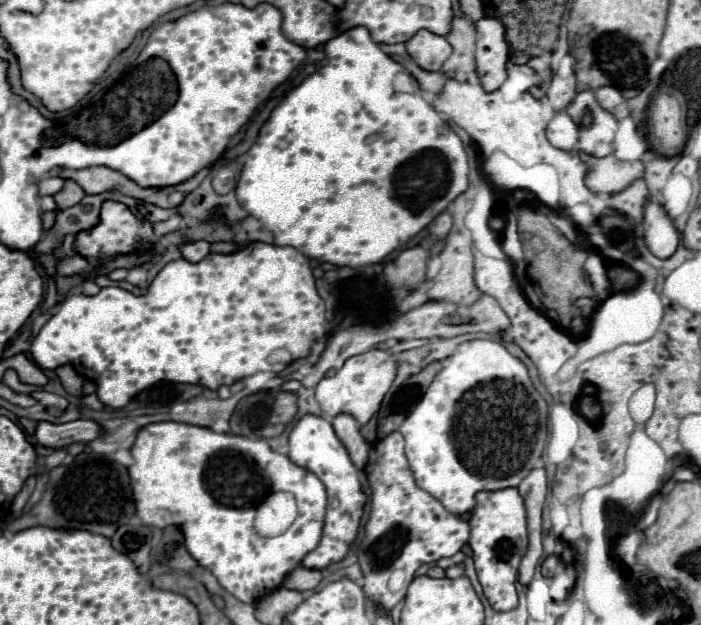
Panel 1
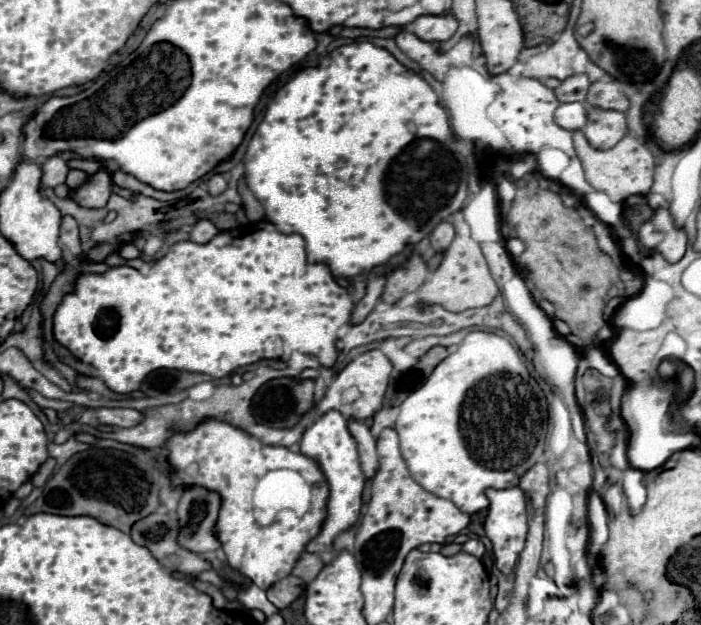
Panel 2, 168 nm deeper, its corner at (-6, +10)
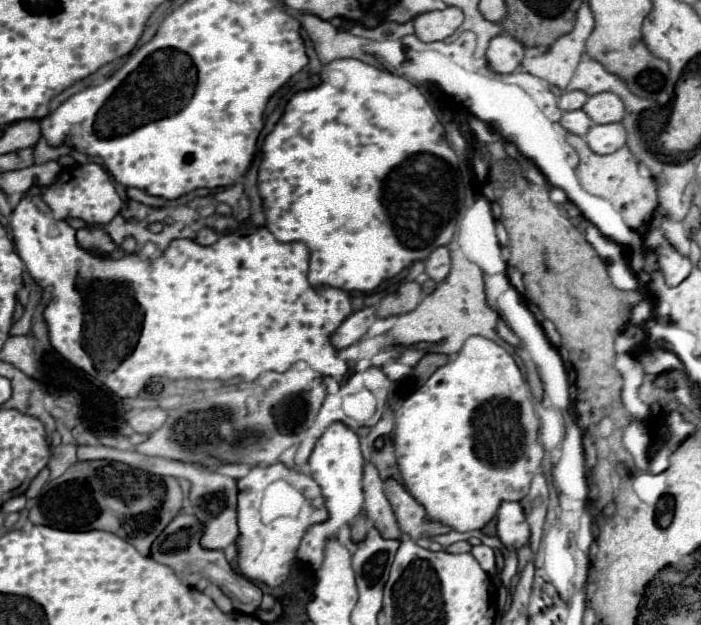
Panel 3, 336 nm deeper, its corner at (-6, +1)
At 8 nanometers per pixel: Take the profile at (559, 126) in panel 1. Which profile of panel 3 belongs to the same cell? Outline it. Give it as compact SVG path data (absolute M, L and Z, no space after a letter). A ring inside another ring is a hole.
M572 110L572 112L564 112L562 116L562 126L572 132L572 134L578 134L578 136L584 136L590 128L592 120L582 112L582 110Z

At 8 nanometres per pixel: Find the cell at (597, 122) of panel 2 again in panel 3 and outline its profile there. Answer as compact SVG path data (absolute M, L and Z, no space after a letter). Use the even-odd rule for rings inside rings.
M594 124L590 126L584 140L596 154L612 154L626 144L626 130L622 124L608 124L608 126Z

